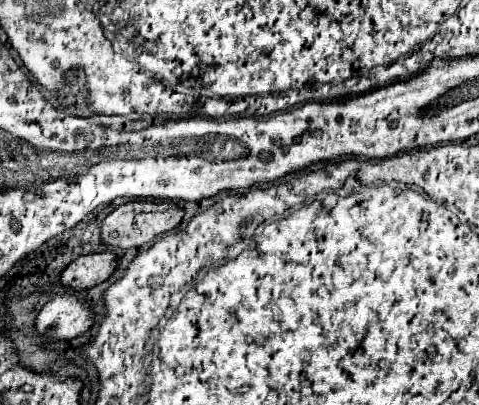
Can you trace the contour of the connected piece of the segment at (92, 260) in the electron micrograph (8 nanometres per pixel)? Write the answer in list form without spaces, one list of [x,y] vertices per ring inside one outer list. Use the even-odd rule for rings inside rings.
[[[99,252],[79,256],[69,264],[69,268],[61,274],[61,284],[83,292],[89,290],[113,276],[117,268],[117,256],[113,252]]]

